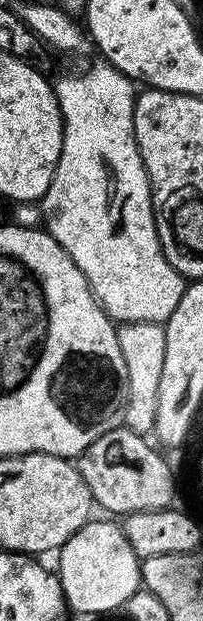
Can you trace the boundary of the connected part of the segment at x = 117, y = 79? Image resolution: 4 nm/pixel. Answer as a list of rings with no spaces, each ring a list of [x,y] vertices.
[[[108,62],[100,63],[93,64],[90,68],[81,68],[78,72],[69,72],[61,81],[56,81],[55,91],[57,93],[57,101],[59,102],[59,110],[65,120],[65,125],[63,126],[63,150],[59,154],[59,162],[55,166],[55,174],[51,178],[51,186],[47,189],[39,204],[42,214],[45,215],[43,228],[44,231],[51,234],[51,238],[55,238],[55,242],[59,242],[59,246],[63,246],[63,250],[67,250],[67,254],[75,262],[75,266],[79,266],[79,270],[87,278],[93,297],[97,299],[98,304],[108,314],[110,320],[126,324],[131,322],[151,322],[152,324],[164,325],[165,321],[171,318],[175,306],[179,306],[179,298],[183,298],[187,280],[186,277],[181,276],[174,270],[171,262],[167,262],[159,242],[159,234],[157,233],[155,218],[153,217],[153,199],[149,189],[147,170],[139,158],[139,150],[137,149],[135,134],[133,133],[133,101],[135,96],[132,91],[129,93],[131,81],[128,76],[124,76],[112,64]]]

